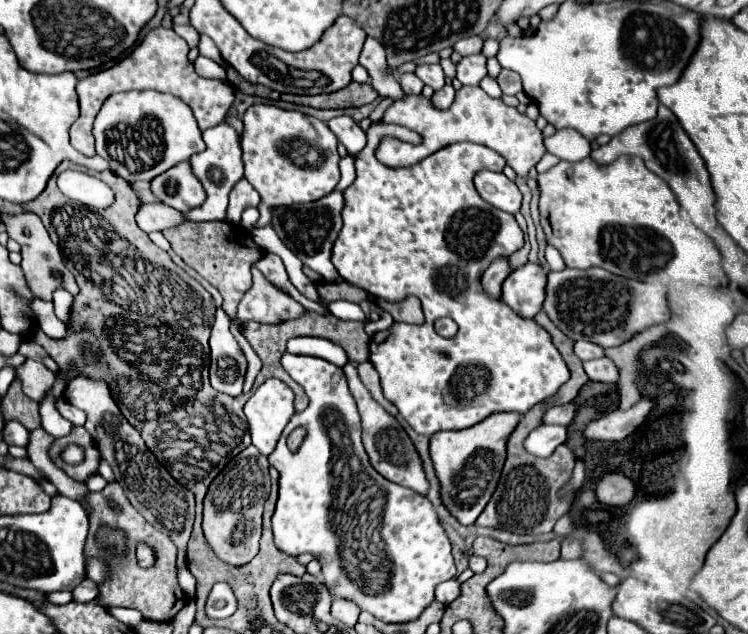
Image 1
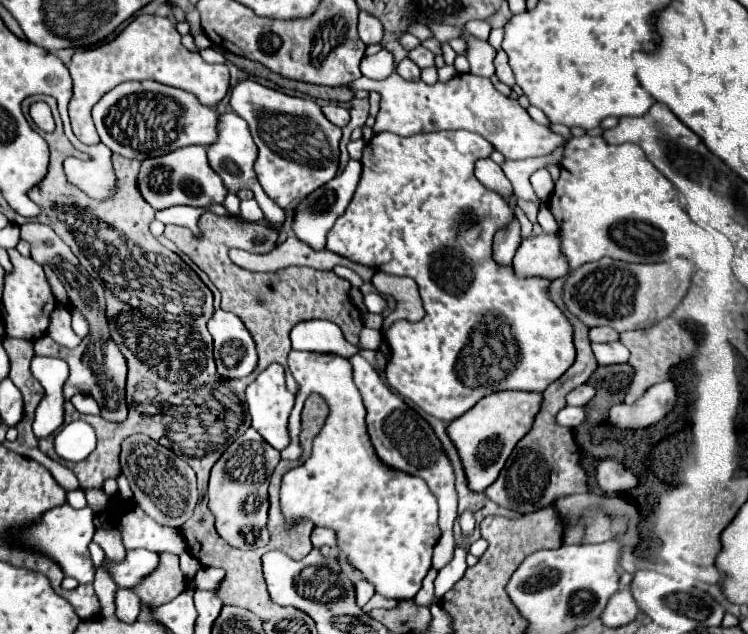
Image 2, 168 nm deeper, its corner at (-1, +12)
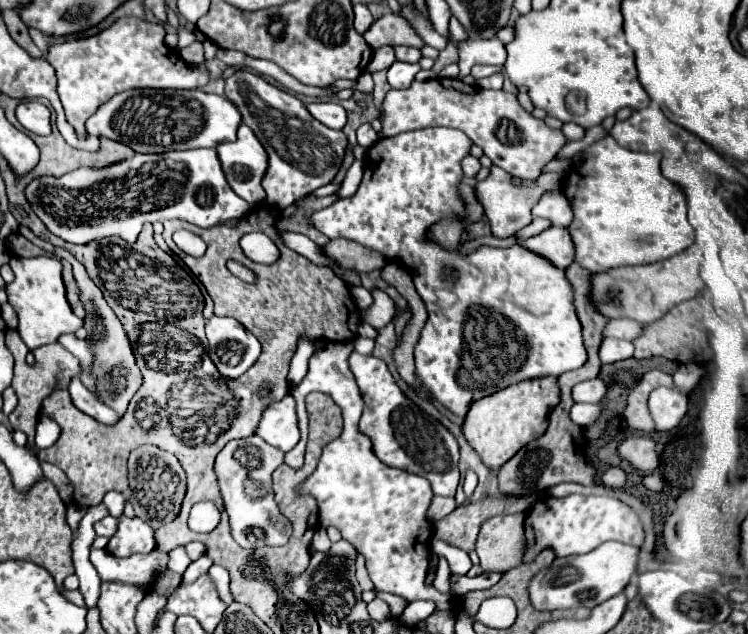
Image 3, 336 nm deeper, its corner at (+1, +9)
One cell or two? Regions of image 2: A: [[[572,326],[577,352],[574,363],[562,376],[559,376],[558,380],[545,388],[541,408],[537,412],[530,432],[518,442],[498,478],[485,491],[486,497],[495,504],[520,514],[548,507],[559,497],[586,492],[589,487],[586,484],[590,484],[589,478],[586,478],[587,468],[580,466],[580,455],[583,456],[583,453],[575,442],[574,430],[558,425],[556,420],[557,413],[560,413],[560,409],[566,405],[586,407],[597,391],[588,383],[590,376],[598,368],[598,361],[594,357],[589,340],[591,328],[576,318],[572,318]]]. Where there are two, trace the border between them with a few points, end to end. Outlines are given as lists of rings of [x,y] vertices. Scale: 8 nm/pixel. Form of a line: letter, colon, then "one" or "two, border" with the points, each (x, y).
A: two, border (587, 383), (581, 383), (574, 387), (565, 396), (567, 404)

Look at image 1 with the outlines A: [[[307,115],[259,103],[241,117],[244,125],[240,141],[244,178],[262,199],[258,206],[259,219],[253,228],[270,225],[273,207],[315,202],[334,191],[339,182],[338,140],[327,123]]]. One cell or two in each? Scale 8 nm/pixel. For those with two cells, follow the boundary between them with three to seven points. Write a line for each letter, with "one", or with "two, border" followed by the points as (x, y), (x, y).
A: one

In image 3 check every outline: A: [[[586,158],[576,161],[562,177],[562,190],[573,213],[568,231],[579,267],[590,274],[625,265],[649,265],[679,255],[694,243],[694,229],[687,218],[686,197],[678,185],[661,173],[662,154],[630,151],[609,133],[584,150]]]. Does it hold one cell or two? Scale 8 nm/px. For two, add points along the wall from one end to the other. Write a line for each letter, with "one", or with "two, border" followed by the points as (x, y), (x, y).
A: one

